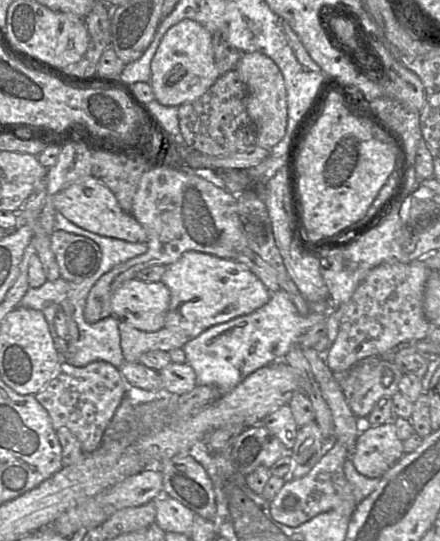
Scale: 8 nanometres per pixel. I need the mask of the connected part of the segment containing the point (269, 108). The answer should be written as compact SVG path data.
M243 53L235 67L247 89L246 108L256 129L256 145L270 150L284 137L288 122L287 91L283 74L267 55Z

